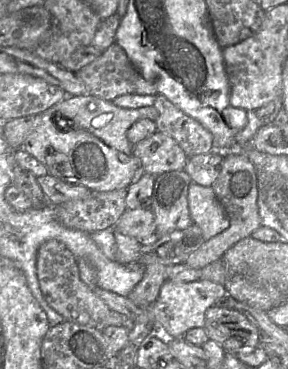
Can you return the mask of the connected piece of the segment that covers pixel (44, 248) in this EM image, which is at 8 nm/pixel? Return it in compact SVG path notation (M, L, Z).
M48 240L40 245L37 252L36 271L41 291L47 303L61 314L65 321L100 328L101 322L107 316L110 309L81 280L77 260L63 243L57 240Z

